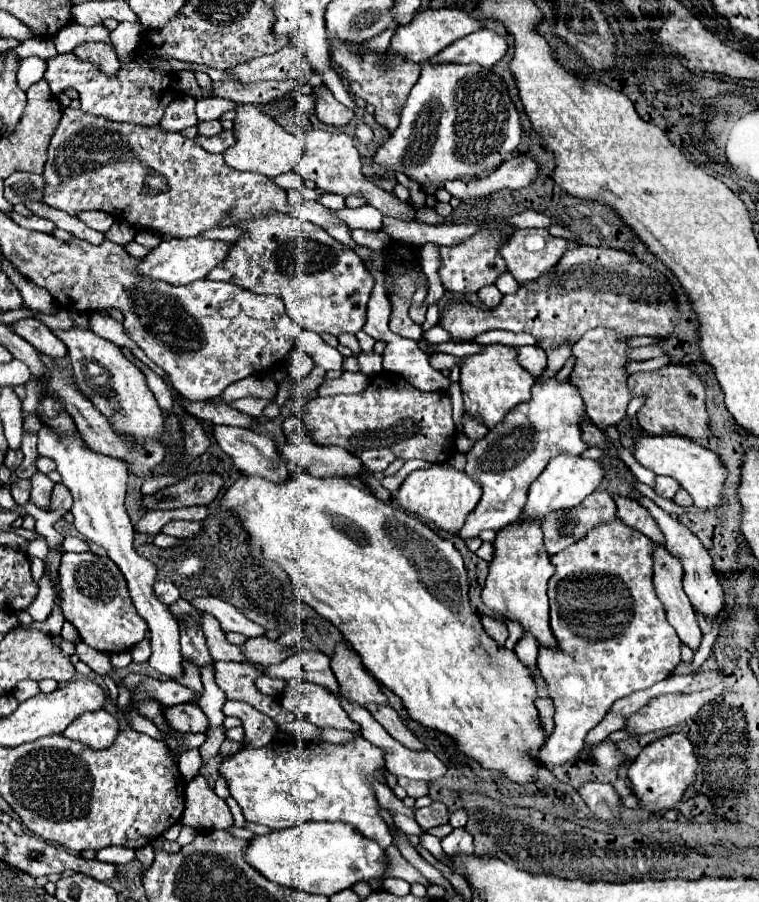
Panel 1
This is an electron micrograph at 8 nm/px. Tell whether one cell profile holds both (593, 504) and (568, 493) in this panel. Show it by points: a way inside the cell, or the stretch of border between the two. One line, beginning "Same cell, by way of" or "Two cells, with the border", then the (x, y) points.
Two cells, with the border (541, 522), (556, 511), (581, 505), (588, 495), (591, 495), (600, 488)

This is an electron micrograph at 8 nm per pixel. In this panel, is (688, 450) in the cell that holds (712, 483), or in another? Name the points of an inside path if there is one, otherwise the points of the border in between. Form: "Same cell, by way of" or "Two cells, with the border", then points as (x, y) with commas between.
Same cell, by way of (688, 460)

